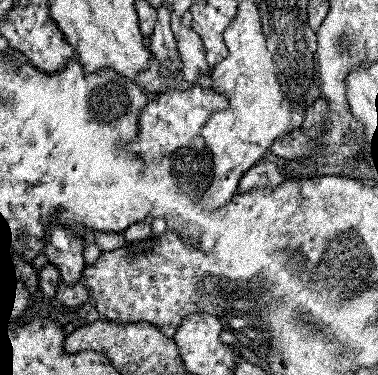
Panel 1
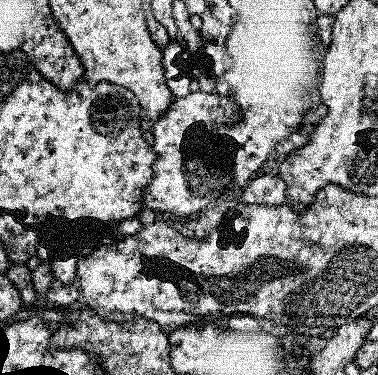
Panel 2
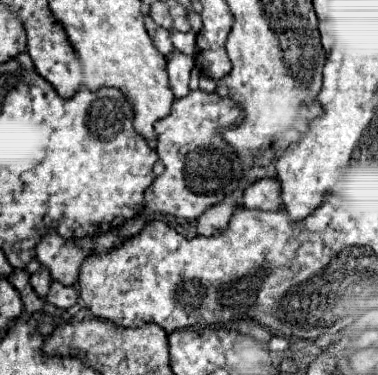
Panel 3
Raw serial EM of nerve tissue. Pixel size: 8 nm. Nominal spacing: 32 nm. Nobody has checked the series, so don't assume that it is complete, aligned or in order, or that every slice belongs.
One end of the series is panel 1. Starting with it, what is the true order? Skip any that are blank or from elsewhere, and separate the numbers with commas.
1, 2, 3

